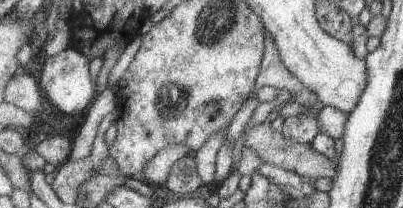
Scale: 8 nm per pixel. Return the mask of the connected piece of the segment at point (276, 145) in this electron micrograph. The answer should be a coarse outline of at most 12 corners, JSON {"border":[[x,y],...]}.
{"border":[[270,119],[246,127],[244,146],[263,161],[313,180],[338,162],[285,138]]}

